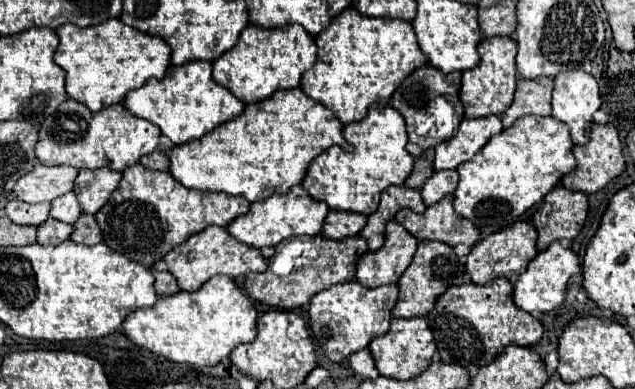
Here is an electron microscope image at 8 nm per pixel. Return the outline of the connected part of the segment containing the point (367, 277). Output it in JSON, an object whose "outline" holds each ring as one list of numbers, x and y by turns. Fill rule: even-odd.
{"outline":[[390,220,386,226,384,248,378,252,368,252,360,258,356,266,356,280,368,288,398,282,414,258,416,246,418,240,404,230,402,224]]}

